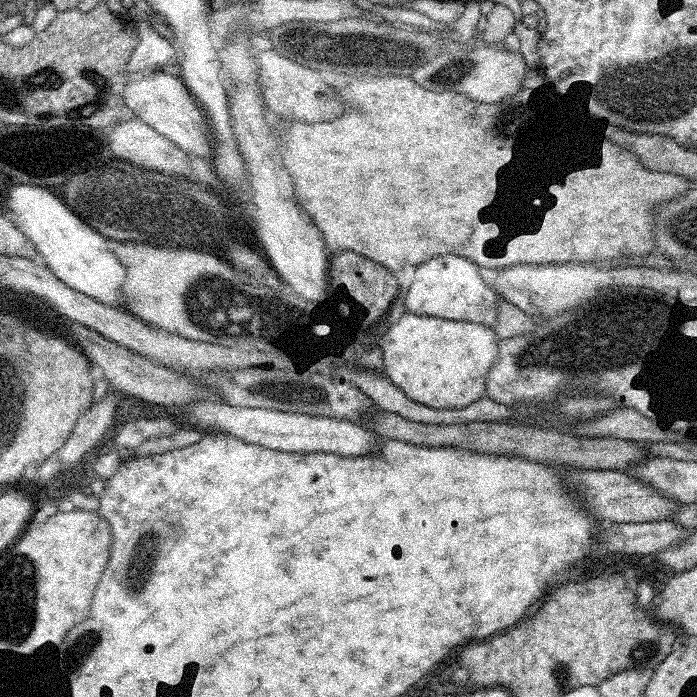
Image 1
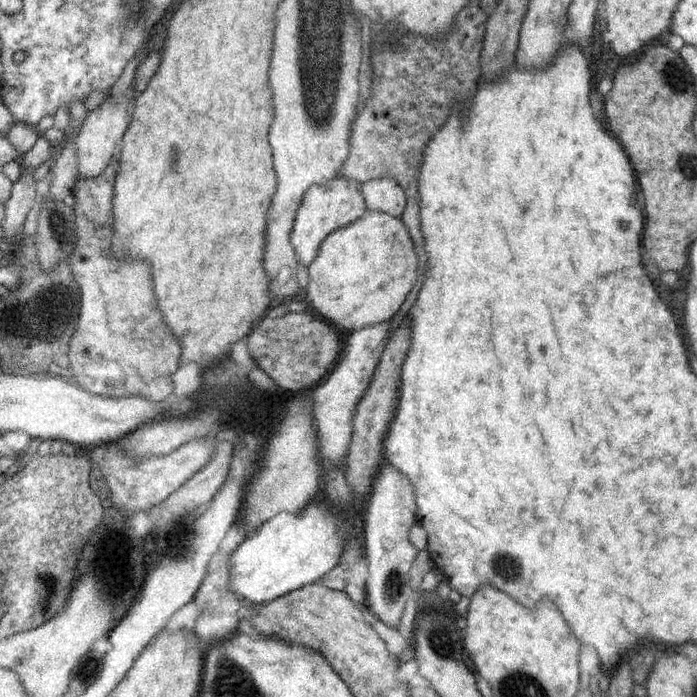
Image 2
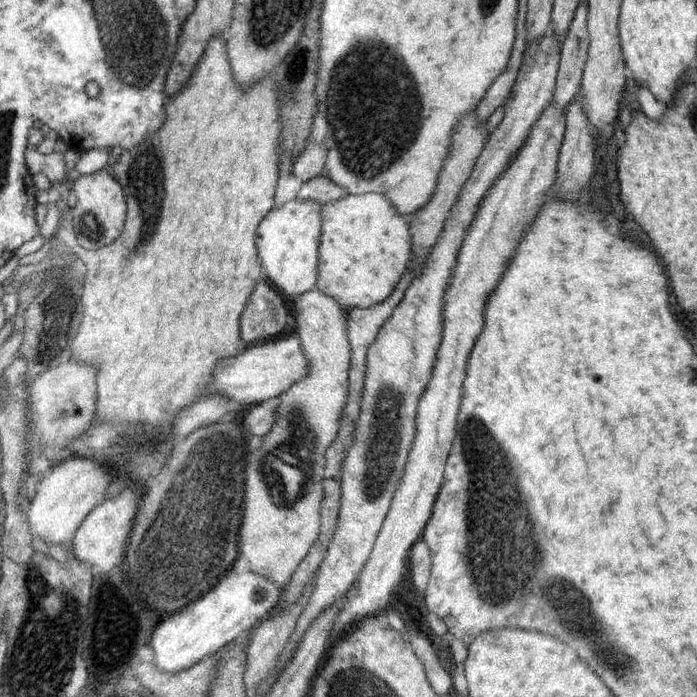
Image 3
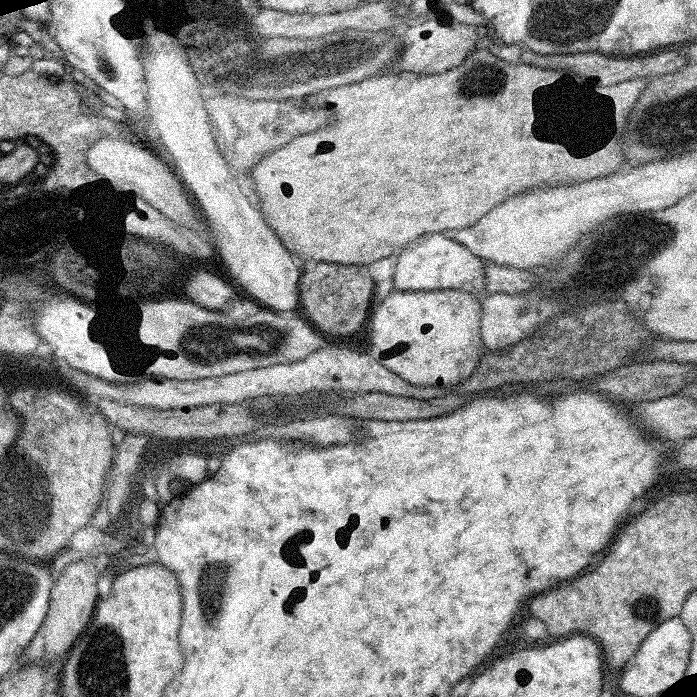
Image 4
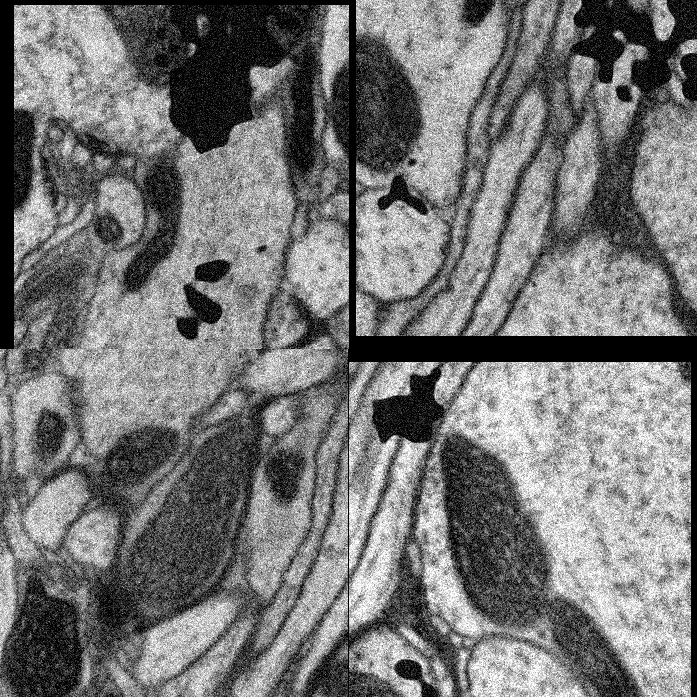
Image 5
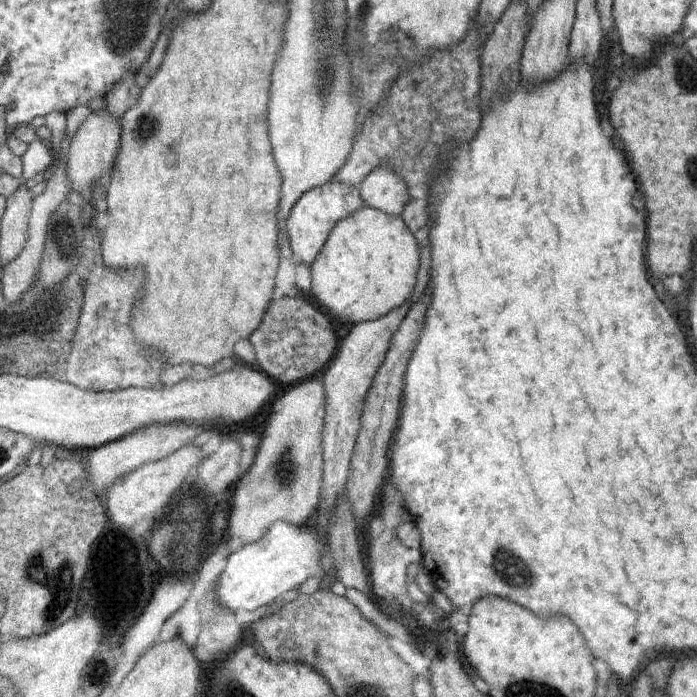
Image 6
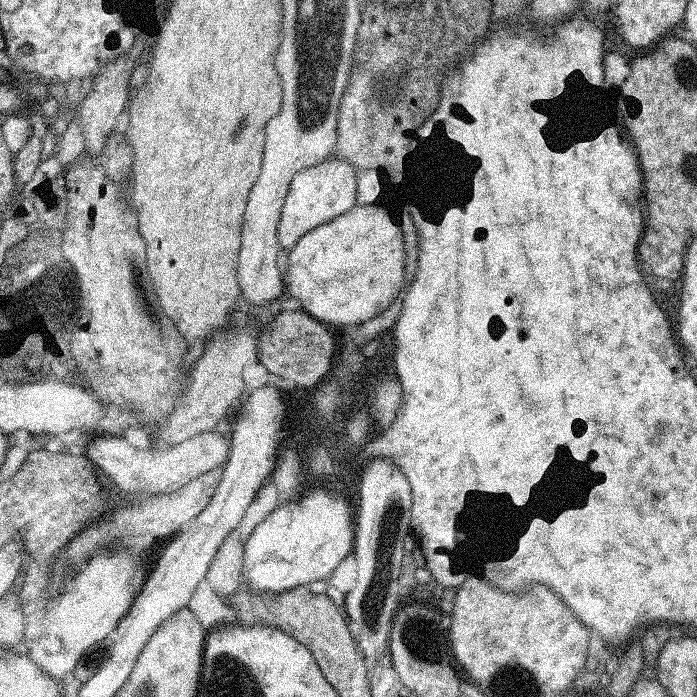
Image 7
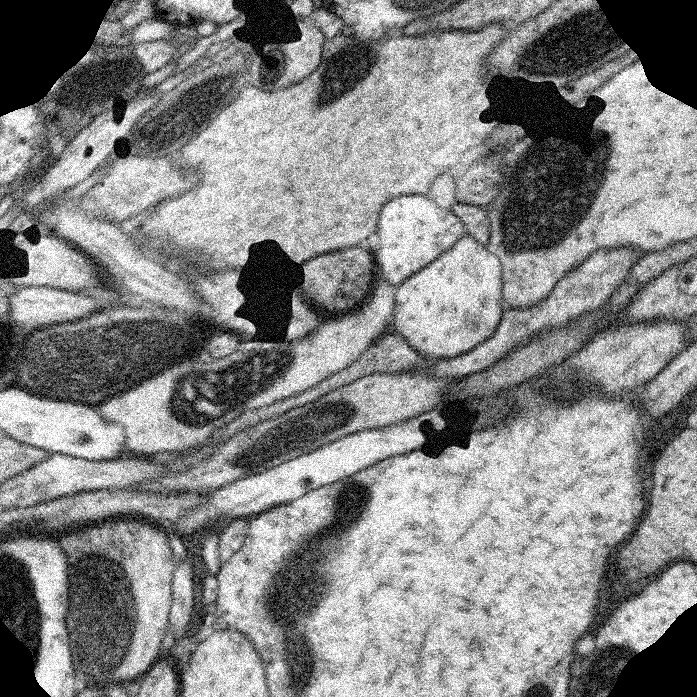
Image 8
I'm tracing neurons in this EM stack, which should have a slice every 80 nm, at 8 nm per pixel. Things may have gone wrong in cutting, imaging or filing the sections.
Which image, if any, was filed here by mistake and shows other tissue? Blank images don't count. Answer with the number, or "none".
none

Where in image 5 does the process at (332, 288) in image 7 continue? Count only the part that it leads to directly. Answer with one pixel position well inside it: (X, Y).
(401, 240)

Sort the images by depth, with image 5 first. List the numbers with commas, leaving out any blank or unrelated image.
5, 3, 8, 1, 4, 6, 2, 7

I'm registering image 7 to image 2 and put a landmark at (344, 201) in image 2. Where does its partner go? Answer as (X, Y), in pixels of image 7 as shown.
(334, 192)

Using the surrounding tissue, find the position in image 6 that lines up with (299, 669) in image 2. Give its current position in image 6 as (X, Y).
(291, 673)

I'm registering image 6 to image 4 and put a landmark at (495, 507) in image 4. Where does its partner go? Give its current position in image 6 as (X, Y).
(553, 274)

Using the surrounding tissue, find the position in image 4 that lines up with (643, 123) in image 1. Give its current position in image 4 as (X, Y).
(571, 50)

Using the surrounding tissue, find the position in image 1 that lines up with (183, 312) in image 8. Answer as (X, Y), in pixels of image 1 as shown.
(244, 222)

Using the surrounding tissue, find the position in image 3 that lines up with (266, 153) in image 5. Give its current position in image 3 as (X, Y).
(248, 150)

